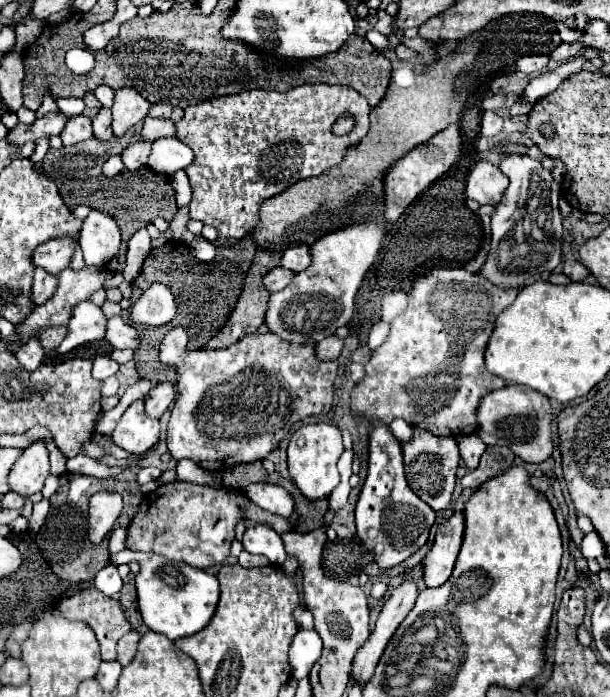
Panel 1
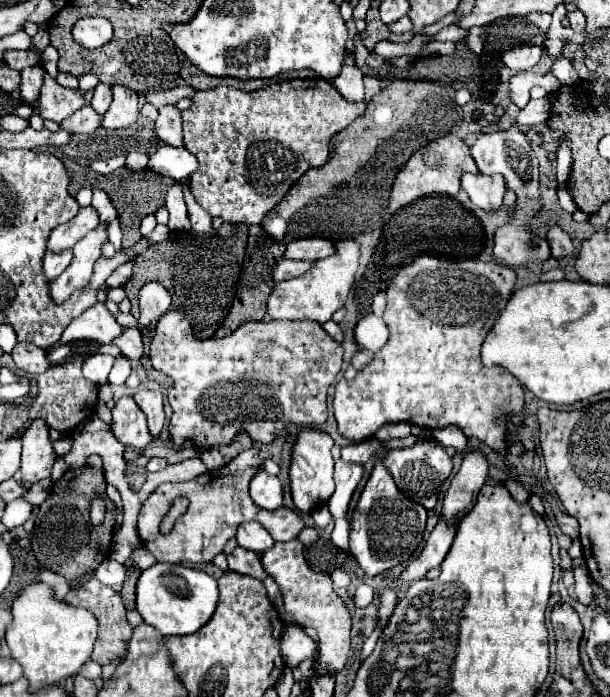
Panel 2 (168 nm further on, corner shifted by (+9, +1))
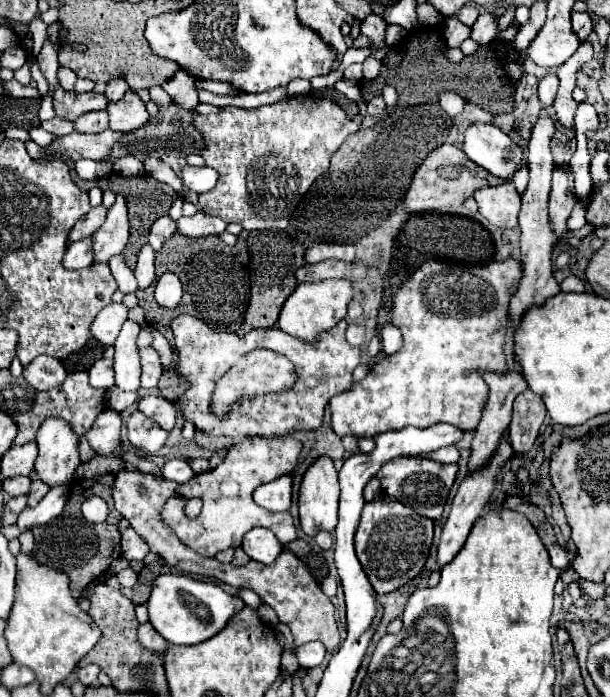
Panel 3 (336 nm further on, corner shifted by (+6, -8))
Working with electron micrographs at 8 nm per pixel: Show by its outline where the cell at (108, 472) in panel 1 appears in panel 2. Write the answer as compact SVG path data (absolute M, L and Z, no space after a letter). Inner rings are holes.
M140 388L134 394L134 400L138 404L138 408L146 414L148 418L148 428L152 438L158 438L162 424L164 424L164 412L162 412L162 392L158 390L144 390Z

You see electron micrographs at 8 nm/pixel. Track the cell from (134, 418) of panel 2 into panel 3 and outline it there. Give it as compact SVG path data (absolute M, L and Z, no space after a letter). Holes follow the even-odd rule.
M135 411L127 421L129 441L145 455L155 455L167 441L167 431L161 429L153 419L147 419L141 411Z

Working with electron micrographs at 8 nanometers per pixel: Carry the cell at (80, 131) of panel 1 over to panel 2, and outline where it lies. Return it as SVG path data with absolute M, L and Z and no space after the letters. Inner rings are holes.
M82 106L78 112L74 112L70 118L66 118L60 128L70 130L70 134L90 134L100 126L98 114L92 110L92 106Z

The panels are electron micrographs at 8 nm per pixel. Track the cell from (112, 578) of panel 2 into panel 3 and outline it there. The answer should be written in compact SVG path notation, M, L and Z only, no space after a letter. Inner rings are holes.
M127 567L127 569L123 569L121 573L117 573L117 579L119 579L119 583L121 583L125 589L131 589L131 587L137 583L137 573L135 573L131 567Z

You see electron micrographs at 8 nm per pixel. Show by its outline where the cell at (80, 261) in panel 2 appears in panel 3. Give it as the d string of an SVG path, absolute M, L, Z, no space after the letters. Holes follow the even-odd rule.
M117 195L117 201L107 211L105 223L93 235L95 263L107 263L113 255L124 250L130 236L128 211L125 197Z

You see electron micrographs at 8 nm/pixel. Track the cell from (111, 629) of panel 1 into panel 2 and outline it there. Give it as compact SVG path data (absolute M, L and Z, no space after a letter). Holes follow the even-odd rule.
M90 578L86 584L72 588L66 594L64 602L70 604L70 606L76 606L76 608L86 608L92 614L96 614L96 620L98 620L98 626L100 626L100 642L96 642L96 652L92 652L94 662L104 666L104 664L110 664L114 658L124 658L126 644L132 636L132 628L126 620L126 608L122 604L122 598L120 598L118 592L114 592L110 586L102 586L96 578Z

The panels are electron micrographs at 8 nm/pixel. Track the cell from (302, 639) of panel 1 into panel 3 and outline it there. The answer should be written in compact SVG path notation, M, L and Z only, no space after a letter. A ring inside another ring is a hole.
M311 641L311 643L297 649L297 659L299 659L301 667L311 669L311 667L317 667L323 663L325 653L327 651L325 651L325 645L321 641Z

